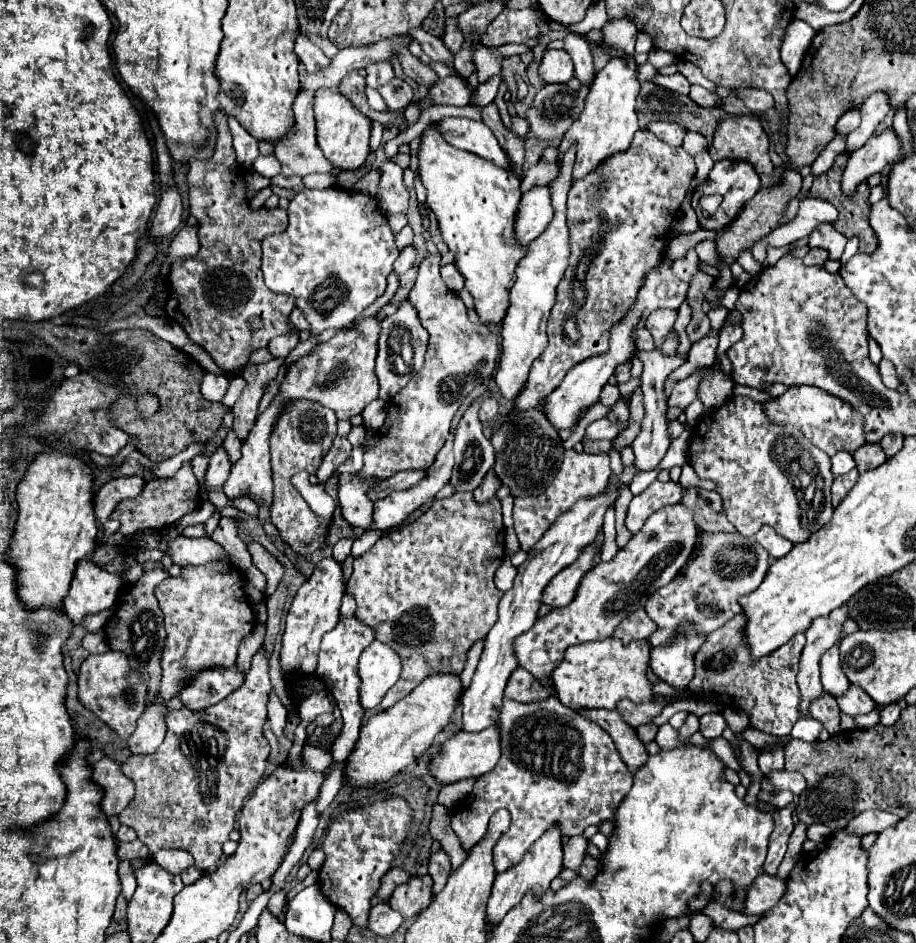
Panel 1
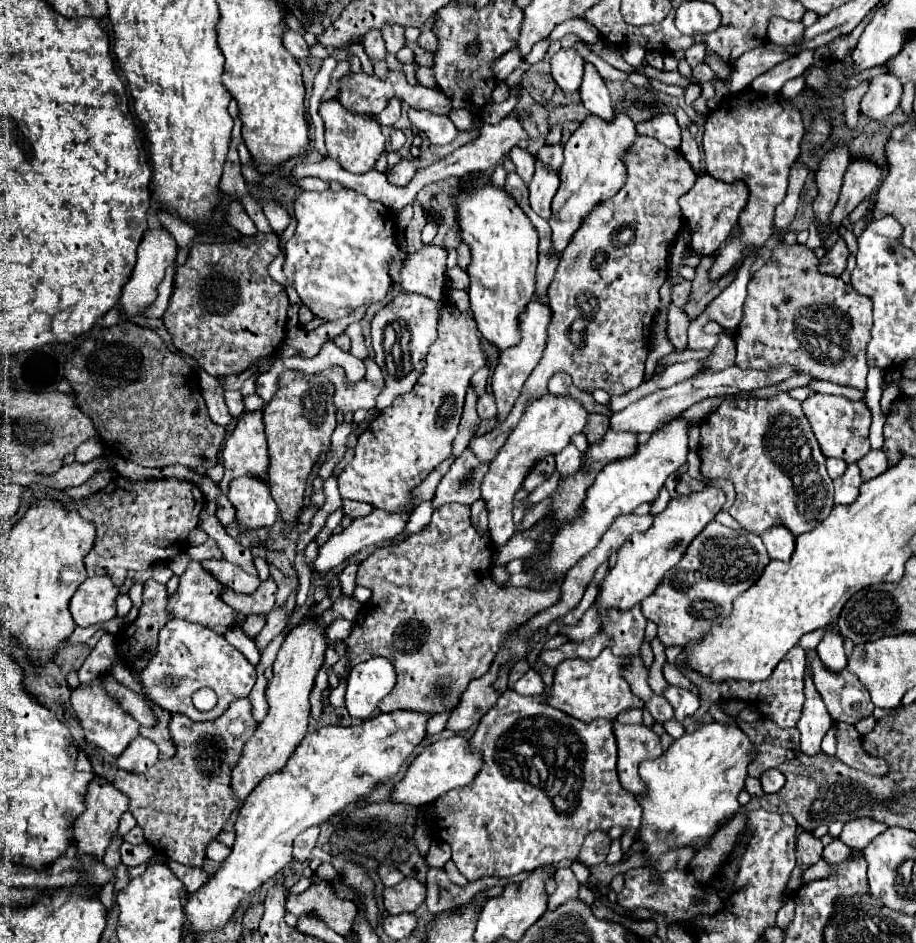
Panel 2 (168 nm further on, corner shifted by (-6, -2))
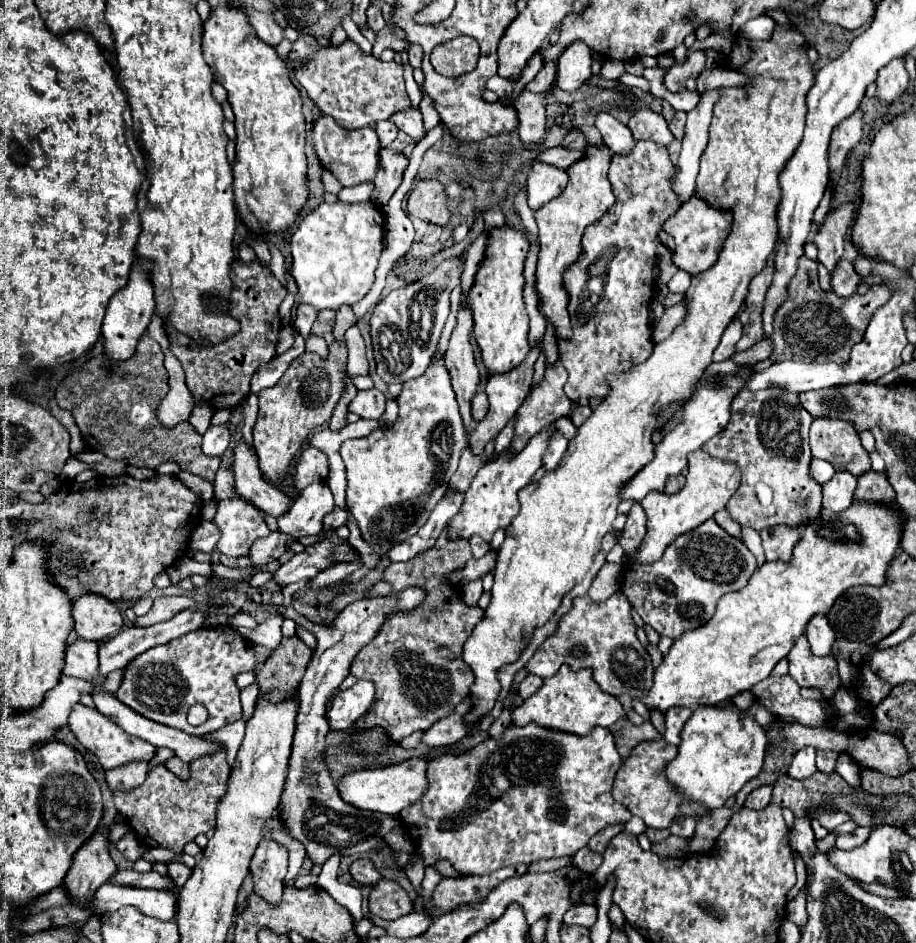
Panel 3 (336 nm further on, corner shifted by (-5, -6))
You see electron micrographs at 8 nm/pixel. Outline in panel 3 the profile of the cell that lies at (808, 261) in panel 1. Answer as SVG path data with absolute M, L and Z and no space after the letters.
M840 258L836 268L832 270L832 280L830 280L832 292L838 296L852 296L858 282L860 282L860 276L854 272L854 266L848 260Z

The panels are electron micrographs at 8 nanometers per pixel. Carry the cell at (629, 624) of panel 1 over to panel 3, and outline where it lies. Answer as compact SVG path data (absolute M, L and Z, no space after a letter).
M614 592L606 602L592 602L590 596L576 598L574 608L560 620L556 634L546 638L526 664L526 670L540 678L548 678L556 674L562 664L568 664L572 670L592 668L596 682L604 692L616 696L630 694L632 698L642 700L652 688L654 668L646 648L636 638L636 624L630 610L632 604L622 592Z

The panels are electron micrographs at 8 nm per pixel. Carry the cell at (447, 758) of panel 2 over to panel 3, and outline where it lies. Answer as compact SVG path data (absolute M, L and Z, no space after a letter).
M410 758L396 766L388 766L380 770L358 770L344 776L338 790L340 790L340 796L356 808L374 810L382 814L400 814L400 810L404 810L406 806L412 806L426 794L428 764L430 764L430 758Z

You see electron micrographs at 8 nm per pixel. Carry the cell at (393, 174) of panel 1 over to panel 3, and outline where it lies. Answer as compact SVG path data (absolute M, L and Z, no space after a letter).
M390 148L380 150L380 168L374 178L376 188L372 194L372 200L378 206L388 204L388 200L392 198L392 194L396 192L396 188L402 182L402 174L404 174L406 166L408 166L408 160L404 158L404 154L394 152Z

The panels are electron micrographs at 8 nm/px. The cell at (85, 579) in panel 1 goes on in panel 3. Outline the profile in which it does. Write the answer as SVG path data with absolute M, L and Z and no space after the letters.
M94 592L82 594L74 600L72 618L76 634L94 642L116 634L124 624L118 606Z

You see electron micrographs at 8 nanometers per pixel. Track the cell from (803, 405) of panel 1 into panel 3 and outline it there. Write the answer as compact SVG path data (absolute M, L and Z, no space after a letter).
M814 418L810 426L812 456L830 462L836 470L848 470L854 476L870 470L870 458L860 444L858 430L850 420Z

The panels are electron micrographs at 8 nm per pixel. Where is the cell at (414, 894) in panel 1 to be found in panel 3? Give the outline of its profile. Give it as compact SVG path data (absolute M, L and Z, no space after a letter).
M380 880L370 892L370 912L384 920L396 920L414 910L406 890L394 880Z

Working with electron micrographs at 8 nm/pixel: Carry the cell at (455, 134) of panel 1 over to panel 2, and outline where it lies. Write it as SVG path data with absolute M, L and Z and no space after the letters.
M411 108L409 122L411 122L413 132L423 132L433 146L445 146L459 134L459 130L449 120L449 116L429 114L427 110L413 110Z

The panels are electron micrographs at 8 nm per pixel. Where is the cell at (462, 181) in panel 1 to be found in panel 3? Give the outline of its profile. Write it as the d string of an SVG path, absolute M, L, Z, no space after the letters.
M502 226L492 228L486 234L484 260L478 264L474 284L468 300L474 318L474 338L482 350L482 360L490 374L500 374L518 366L528 350L528 314L524 304L524 260L528 256L530 242L526 234Z

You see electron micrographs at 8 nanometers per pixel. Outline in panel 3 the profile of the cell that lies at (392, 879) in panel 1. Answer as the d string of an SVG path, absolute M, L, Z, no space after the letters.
M358 858L352 866L350 866L350 874L354 876L354 880L362 886L374 886L378 880L382 880L382 874L376 870L376 866L372 864L370 858Z

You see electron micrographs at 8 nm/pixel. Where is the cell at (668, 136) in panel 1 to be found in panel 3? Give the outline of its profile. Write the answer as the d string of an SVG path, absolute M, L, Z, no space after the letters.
M648 108L636 112L630 118L628 128L632 130L632 136L636 140L652 140L652 142L662 144L662 146L668 146L674 140L674 134L670 132L664 116L652 112Z

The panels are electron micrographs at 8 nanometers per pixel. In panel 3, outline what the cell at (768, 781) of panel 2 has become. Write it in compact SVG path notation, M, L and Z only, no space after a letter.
M764 784L764 786L756 788L756 790L746 798L746 808L760 810L760 808L764 808L764 806L770 804L770 798L772 798L772 786Z

